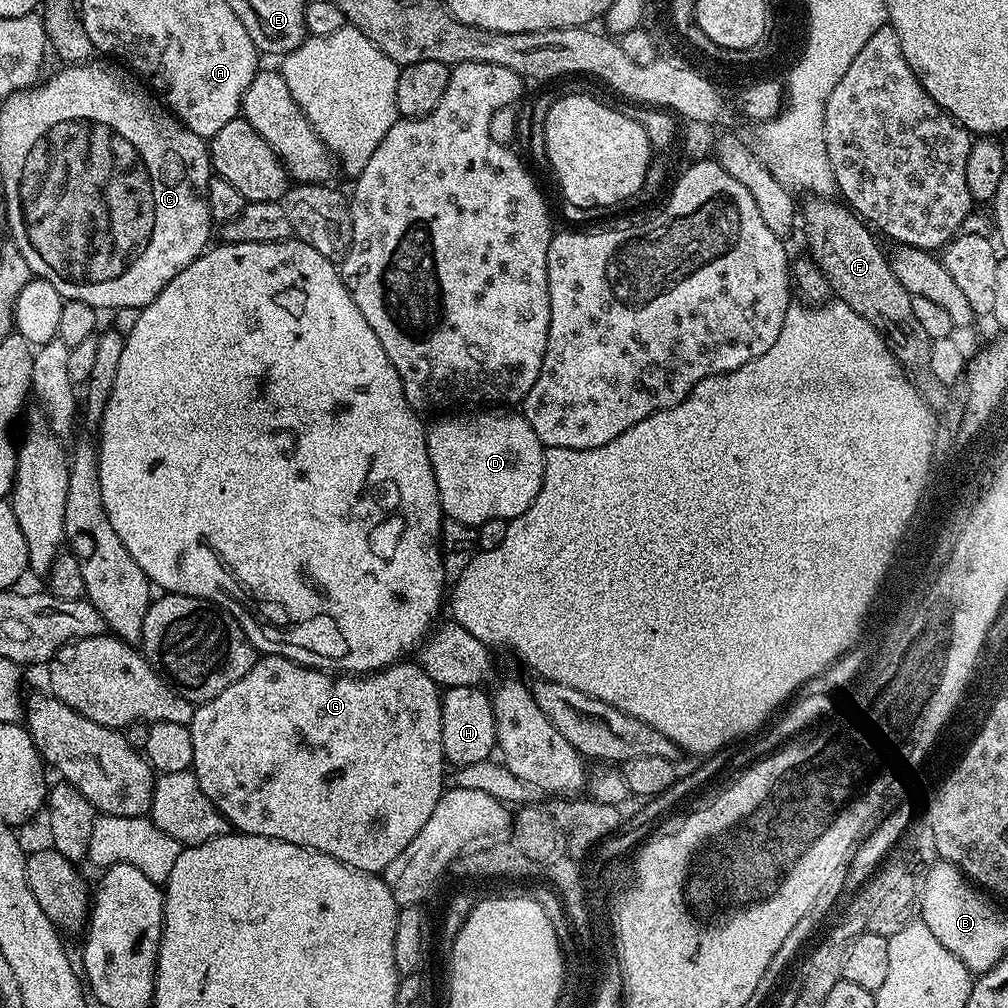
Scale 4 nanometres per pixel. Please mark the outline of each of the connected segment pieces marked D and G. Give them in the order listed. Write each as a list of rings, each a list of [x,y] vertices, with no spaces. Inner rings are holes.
[[[504,408],[465,412],[468,413],[446,416],[430,424],[426,432],[427,452],[438,486],[440,506],[445,517],[471,528],[480,527],[490,520],[510,521],[531,506],[541,489],[545,448],[523,413]]]
[[[261,655],[257,659],[256,664],[250,666],[250,670],[246,670],[246,674],[242,674],[242,678],[238,678],[238,682],[226,686],[226,690],[222,690],[222,694],[218,694],[213,700],[203,701],[193,711],[190,727],[192,729],[192,741],[194,742],[194,758],[192,759],[191,771],[196,774],[196,781],[202,790],[202,794],[206,794],[206,798],[210,798],[210,802],[214,802],[216,809],[228,819],[229,825],[237,833],[246,836],[265,836],[266,838],[274,838],[282,842],[297,844],[303,848],[313,848],[322,854],[330,854],[330,858],[338,858],[338,862],[342,862],[354,870],[375,872],[377,874],[383,873],[384,868],[390,866],[390,862],[394,862],[394,858],[398,858],[398,854],[402,854],[402,850],[406,850],[406,846],[410,846],[414,834],[418,834],[418,830],[422,830],[422,826],[426,826],[426,822],[430,822],[430,814],[434,814],[434,806],[438,806],[441,796],[446,791],[446,772],[444,776],[446,761],[444,759],[444,747],[442,746],[442,706],[440,705],[442,692],[438,685],[420,669],[419,663],[404,663],[408,662],[397,662],[388,668],[381,668],[378,672],[369,672],[367,674],[340,674],[335,676],[326,672],[319,672],[316,668],[307,668],[298,662],[294,662],[290,658]]]

